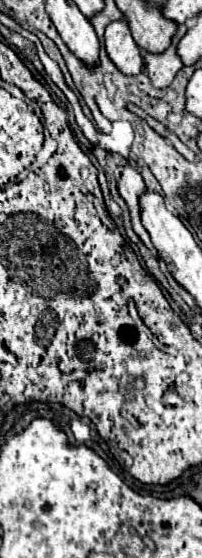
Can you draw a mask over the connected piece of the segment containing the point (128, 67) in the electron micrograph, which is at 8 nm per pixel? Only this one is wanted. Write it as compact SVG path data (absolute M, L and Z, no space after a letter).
M125 20L111 22L105 28L105 50L111 62L127 76L137 76L143 70L143 56L135 44Z

